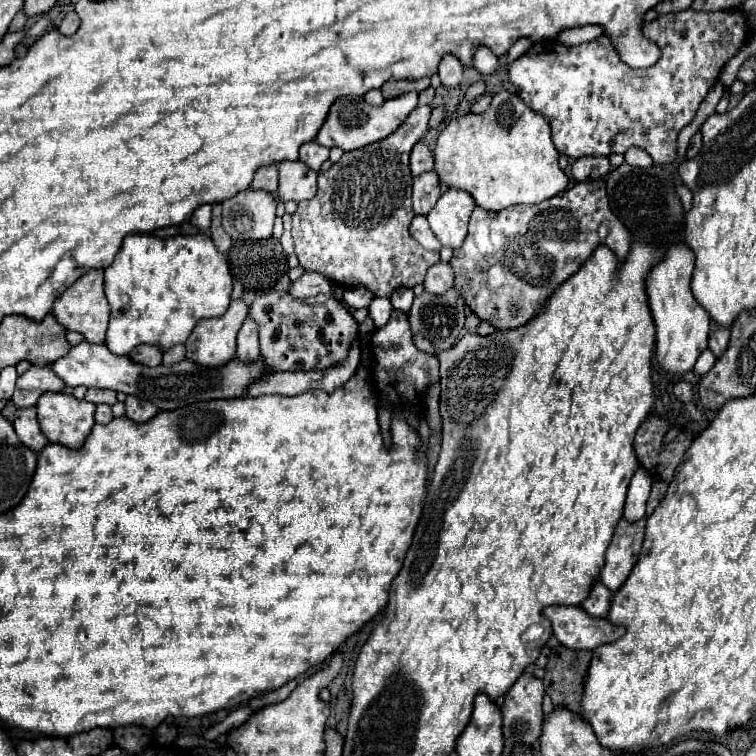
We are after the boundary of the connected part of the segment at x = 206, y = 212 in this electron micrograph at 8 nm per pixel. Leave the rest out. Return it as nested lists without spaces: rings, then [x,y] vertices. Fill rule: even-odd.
[[[200,206],[194,210],[192,214],[192,220],[190,220],[194,226],[198,226],[200,230],[208,230],[210,228],[210,206]]]

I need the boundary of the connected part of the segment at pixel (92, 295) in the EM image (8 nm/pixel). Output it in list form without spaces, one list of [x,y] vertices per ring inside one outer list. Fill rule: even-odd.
[[[90,270],[82,278],[78,278],[78,282],[74,282],[74,286],[70,286],[54,302],[54,308],[52,308],[54,318],[66,330],[80,332],[84,336],[84,340],[92,342],[92,344],[104,344],[104,336],[106,336],[106,330],[108,330],[108,320],[110,320],[110,306],[108,306],[108,300],[104,296],[102,284],[104,284],[102,270]]]

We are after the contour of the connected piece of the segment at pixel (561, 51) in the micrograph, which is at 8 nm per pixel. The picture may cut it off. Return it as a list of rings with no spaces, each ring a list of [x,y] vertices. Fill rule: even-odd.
[[[740,8],[720,12],[694,12],[684,10],[676,14],[664,14],[658,20],[644,26],[644,36],[662,48],[662,58],[644,70],[624,66],[614,52],[610,38],[596,38],[578,46],[564,46],[558,40],[538,42],[538,52],[528,50],[510,66],[510,82],[520,98],[538,114],[546,116],[552,126],[552,140],[560,154],[568,158],[582,156],[608,156],[624,154],[636,146],[646,150],[656,164],[674,162],[678,132],[690,124],[698,106],[706,98],[708,90],[716,84],[722,66],[740,52],[748,38],[748,18]]]

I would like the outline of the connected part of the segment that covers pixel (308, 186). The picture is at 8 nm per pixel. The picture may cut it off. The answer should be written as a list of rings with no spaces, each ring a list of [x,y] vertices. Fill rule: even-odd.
[[[300,160],[282,162],[282,164],[278,164],[278,170],[280,170],[280,188],[278,188],[280,200],[302,202],[302,200],[314,198],[318,172],[310,170]]]

